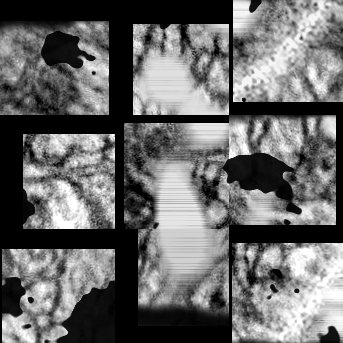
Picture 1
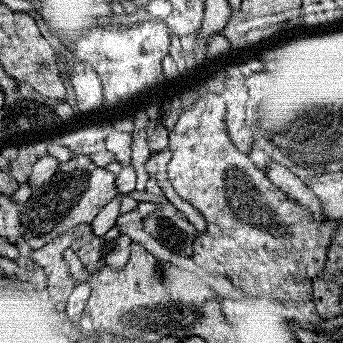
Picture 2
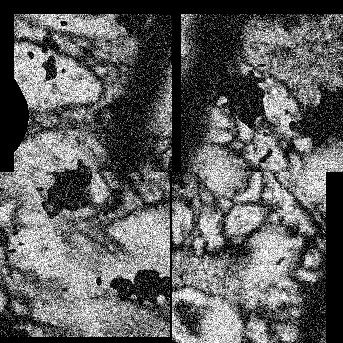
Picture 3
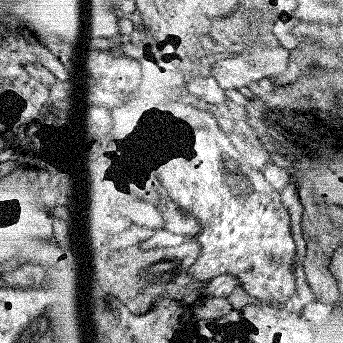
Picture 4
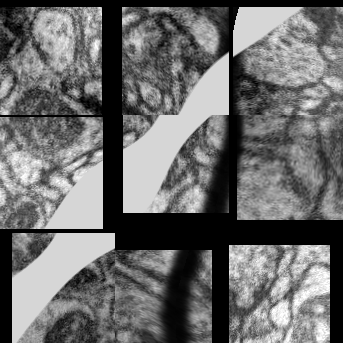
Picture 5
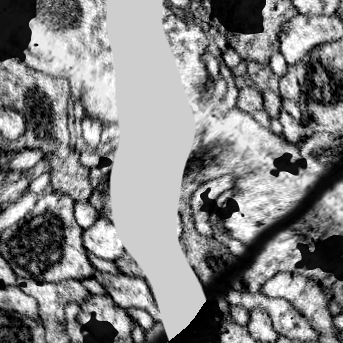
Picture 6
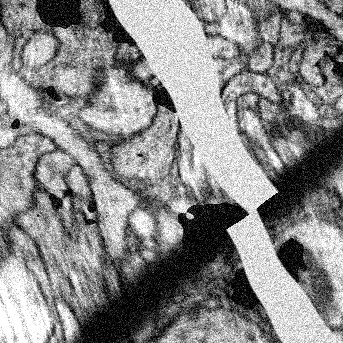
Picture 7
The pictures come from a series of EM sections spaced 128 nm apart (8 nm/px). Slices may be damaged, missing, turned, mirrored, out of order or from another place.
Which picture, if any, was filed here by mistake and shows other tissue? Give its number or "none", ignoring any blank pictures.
none

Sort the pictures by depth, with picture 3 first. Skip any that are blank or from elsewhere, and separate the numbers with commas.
3, 1, 7, 5, 4, 2, 6

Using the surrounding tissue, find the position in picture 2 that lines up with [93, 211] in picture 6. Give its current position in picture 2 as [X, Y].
[112, 161]

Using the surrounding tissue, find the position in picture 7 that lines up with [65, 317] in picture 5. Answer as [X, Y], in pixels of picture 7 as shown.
[311, 253]

